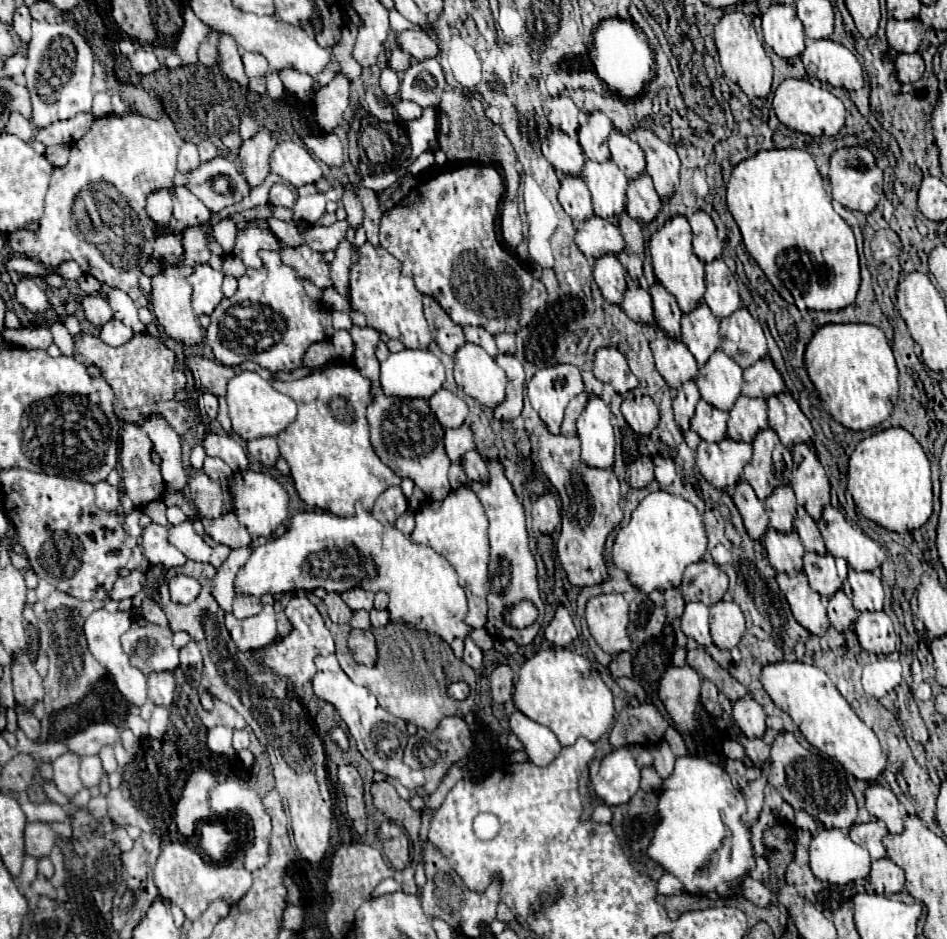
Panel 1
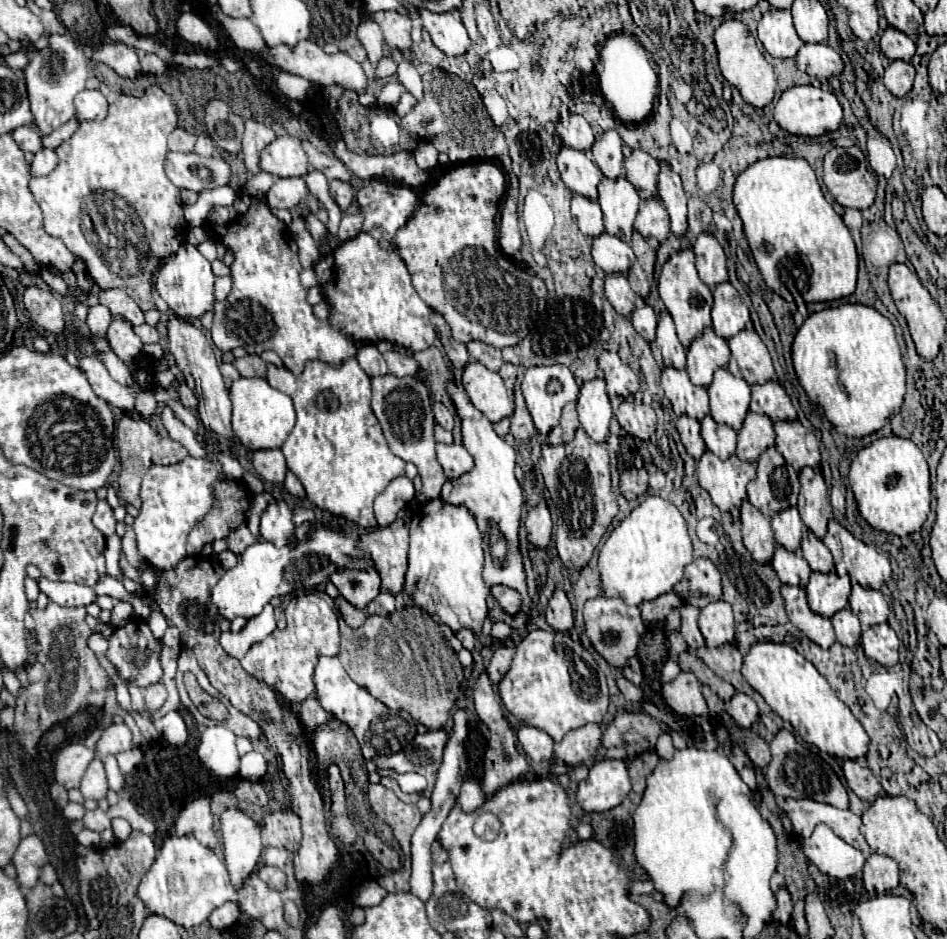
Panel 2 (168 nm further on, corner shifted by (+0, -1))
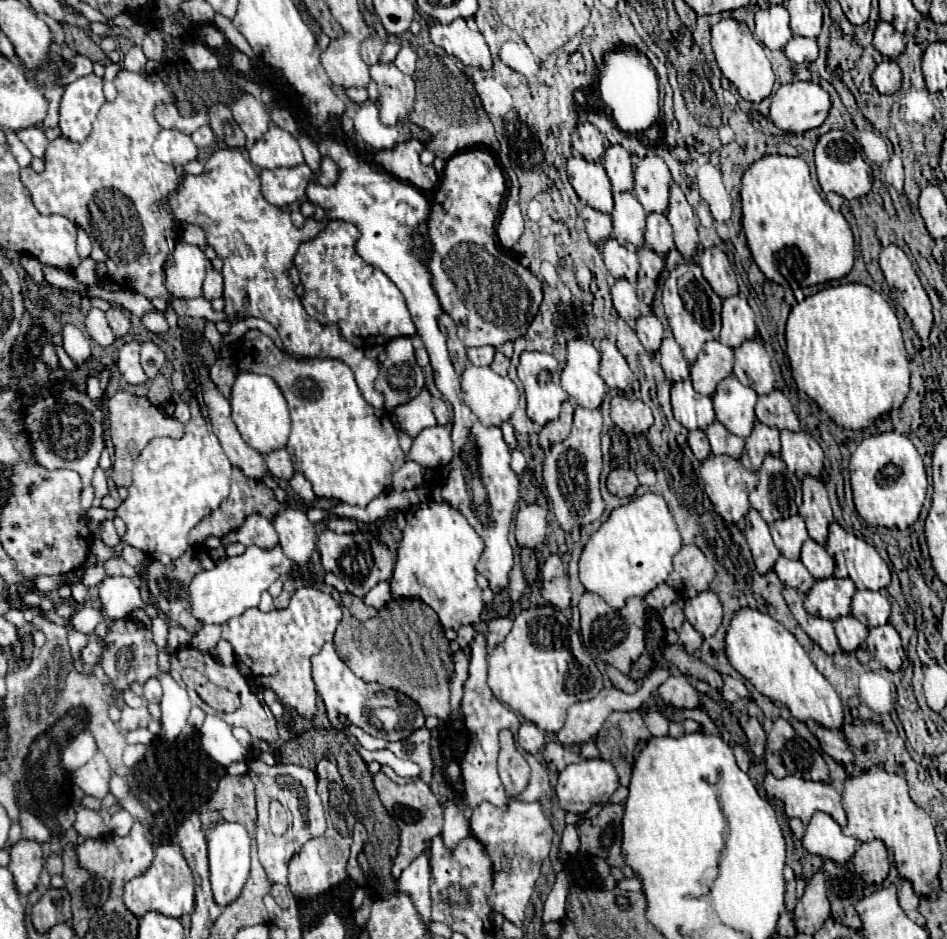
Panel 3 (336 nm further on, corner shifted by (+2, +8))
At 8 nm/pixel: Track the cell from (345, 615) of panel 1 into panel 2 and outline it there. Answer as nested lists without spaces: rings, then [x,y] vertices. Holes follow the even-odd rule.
[[[337,596],[337,598],[335,598],[335,606],[339,608],[339,612],[341,612],[343,620],[345,620],[351,628],[359,628],[359,626],[363,626],[363,624],[365,624],[367,614],[365,614],[363,610],[359,610],[359,608],[351,606],[343,596]]]

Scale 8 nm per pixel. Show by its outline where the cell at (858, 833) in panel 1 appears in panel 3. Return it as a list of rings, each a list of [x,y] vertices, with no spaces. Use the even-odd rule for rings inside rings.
[[[767,773],[763,787],[769,797],[783,801],[787,817],[799,817],[803,823],[809,823],[811,815],[817,809],[831,815],[841,827],[847,825],[841,795],[831,785],[801,781],[797,777],[775,779],[771,773]]]

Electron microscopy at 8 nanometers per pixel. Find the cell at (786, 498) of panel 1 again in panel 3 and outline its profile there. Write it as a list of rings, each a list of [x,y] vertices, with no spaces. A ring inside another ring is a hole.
[[[791,515],[787,519],[779,519],[771,525],[771,537],[777,545],[777,549],[789,557],[789,559],[799,559],[801,545],[807,539],[807,529],[805,521],[799,515]]]

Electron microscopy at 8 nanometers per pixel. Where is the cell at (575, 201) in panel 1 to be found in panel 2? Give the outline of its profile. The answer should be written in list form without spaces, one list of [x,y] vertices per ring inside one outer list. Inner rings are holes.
[[[573,196],[571,200],[571,214],[573,214],[573,220],[577,222],[579,230],[589,236],[589,238],[595,238],[599,234],[605,232],[605,226],[603,226],[603,212],[599,210],[599,204],[585,198],[585,196]]]

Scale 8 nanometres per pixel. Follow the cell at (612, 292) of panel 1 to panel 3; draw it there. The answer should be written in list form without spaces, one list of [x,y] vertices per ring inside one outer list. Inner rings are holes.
[[[625,277],[615,279],[615,283],[611,285],[611,297],[613,297],[613,305],[619,313],[619,317],[637,319],[641,315],[641,307],[639,307],[635,287]]]

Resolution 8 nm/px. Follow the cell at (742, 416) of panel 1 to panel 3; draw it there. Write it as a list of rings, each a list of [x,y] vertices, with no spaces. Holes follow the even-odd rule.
[[[755,421],[753,431],[749,437],[745,437],[745,449],[741,455],[741,463],[747,469],[757,471],[761,467],[761,461],[765,455],[773,453],[779,455],[779,429],[763,425],[761,421]]]

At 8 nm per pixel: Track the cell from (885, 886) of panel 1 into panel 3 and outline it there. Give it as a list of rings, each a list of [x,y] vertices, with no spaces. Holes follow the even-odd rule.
[[[883,841],[863,843],[853,857],[853,865],[865,883],[881,885],[889,875],[889,867],[891,867],[889,851],[883,845]]]

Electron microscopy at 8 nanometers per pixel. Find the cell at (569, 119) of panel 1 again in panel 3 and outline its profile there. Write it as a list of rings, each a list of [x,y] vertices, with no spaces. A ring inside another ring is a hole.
[[[579,123],[571,133],[571,145],[573,151],[583,155],[587,161],[601,159],[601,153],[605,151],[603,137],[593,123]]]

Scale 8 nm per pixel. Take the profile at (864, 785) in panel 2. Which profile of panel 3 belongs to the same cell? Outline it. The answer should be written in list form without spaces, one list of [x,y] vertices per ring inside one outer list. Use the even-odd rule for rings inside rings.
[[[817,727],[817,739],[821,741],[823,751],[831,755],[839,765],[851,765],[855,761],[855,755],[851,753],[843,731],[831,731],[825,727]]]

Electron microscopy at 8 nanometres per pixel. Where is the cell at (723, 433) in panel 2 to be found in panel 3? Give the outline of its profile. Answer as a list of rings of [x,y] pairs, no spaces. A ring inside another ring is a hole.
[[[713,421],[707,429],[705,429],[709,441],[711,441],[711,451],[713,455],[731,455],[731,457],[741,457],[741,445],[743,445],[743,437],[733,435],[729,429],[725,429],[725,425],[721,425],[719,421]]]

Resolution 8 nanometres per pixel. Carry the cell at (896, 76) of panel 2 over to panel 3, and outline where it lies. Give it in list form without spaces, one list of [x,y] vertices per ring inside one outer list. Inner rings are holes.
[[[883,61],[873,71],[873,85],[883,95],[893,95],[895,91],[899,91],[901,81],[903,81],[901,67],[895,61]]]

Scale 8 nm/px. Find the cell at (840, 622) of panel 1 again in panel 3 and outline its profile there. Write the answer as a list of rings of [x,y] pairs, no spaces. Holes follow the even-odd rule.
[[[845,615],[833,621],[839,645],[843,651],[855,651],[867,637],[867,627],[861,625],[853,615]]]

